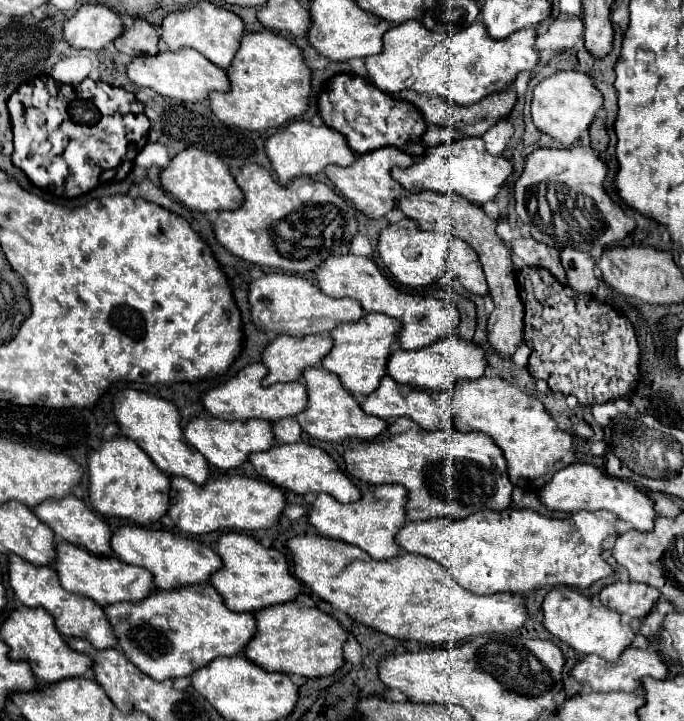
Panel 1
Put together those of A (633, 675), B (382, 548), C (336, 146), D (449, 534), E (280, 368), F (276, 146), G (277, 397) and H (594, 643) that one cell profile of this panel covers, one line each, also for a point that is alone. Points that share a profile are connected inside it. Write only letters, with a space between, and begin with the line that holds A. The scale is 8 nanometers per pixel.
A
B
C F
D
E
G
H

